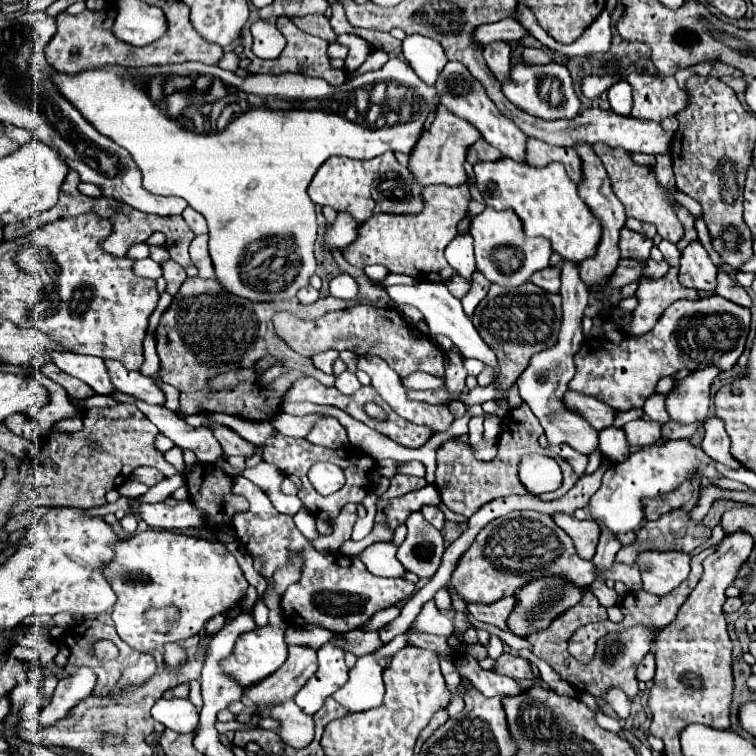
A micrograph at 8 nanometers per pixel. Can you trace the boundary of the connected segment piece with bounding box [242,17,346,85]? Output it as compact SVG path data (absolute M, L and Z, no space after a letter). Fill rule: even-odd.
M278 17L278 23L276 23L276 25L278 25L280 33L286 37L288 43L286 43L286 49L282 51L282 55L280 55L278 59L272 59L272 61L258 59L258 57L252 53L252 49L250 49L250 45L252 45L252 35L250 35L250 31L248 31L248 29L242 31L244 55L250 59L250 65L246 67L246 71L248 71L250 75L256 75L256 73L280 75L280 73L290 71L290 73L304 73L304 75L308 75L308 77L322 77L322 79L326 79L330 85L342 85L342 83L346 81L344 69L334 69L334 67L330 65L330 57L328 57L328 53L326 53L326 51L328 51L328 41L300 31L288 17Z

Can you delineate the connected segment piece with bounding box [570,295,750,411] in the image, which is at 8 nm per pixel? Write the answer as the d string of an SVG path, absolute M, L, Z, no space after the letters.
M710 295L696 301L676 301L664 311L656 327L646 335L624 337L620 345L614 345L608 339L586 339L574 357L576 375L570 381L570 389L598 397L600 401L612 405L618 411L630 411L634 407L642 407L644 401L650 395L654 395L656 383L662 377L672 377L676 371L682 371L682 369L696 371L712 365L718 365L720 369L730 371L746 347L748 331L750 331L750 309L744 309L720 295Z

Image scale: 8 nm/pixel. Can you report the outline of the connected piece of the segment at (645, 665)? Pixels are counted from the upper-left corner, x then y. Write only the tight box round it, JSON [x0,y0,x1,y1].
[636,653,654,681]

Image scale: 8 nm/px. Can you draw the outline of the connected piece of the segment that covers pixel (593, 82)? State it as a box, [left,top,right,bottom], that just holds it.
[582,73,617,99]

